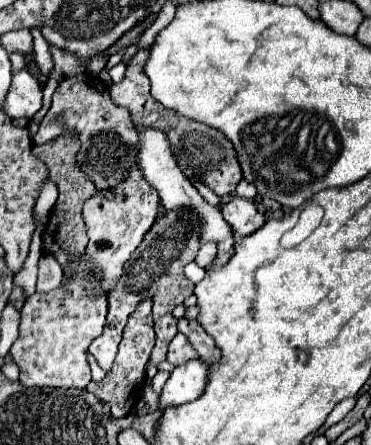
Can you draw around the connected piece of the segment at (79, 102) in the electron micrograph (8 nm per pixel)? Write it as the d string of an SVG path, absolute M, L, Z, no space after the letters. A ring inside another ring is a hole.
M91 74L65 78L57 86L53 104L39 124L39 132L35 134L33 144L47 144L53 138L59 138L63 132L75 132L79 138L81 148L77 152L77 162L83 174L101 190L113 190L119 186L119 182L125 180L125 174L129 174L133 166L139 166L137 150L141 148L141 140L131 114L125 108L115 106L109 96L109 86Z

